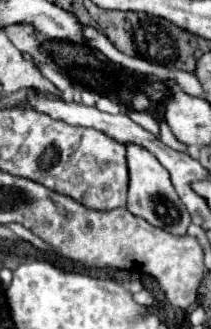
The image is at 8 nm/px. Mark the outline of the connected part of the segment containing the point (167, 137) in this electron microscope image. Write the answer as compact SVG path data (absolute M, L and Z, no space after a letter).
M161 121L161 141L163 141L167 147L175 149L175 151L181 151L181 153L187 151L187 145L183 145L181 141L177 141L177 139L173 137L173 133L171 133L169 125L165 125L165 121Z

